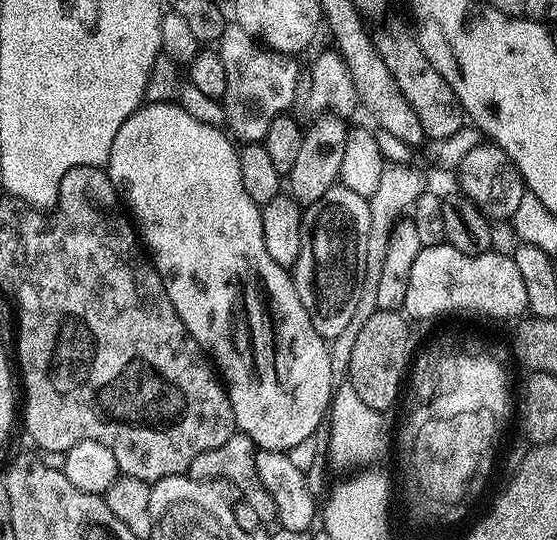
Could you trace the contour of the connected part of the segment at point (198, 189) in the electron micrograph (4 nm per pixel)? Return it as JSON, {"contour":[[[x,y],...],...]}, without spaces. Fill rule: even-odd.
{"contour":[[[158,104],[151,114],[139,112],[134,114],[119,129],[116,140],[121,144],[116,152],[115,160],[118,162],[118,171],[125,180],[128,191],[134,198],[133,207],[140,215],[140,226],[146,230],[146,238],[150,238],[154,252],[158,253],[158,263],[162,265],[164,276],[169,283],[170,299],[175,301],[179,309],[182,309],[182,317],[190,322],[190,330],[197,338],[202,338],[214,350],[214,354],[221,358],[222,363],[231,372],[232,389],[235,394],[235,407],[240,413],[236,417],[236,426],[241,433],[251,438],[255,447],[264,450],[293,451],[293,446],[306,442],[318,430],[318,425],[323,425],[331,406],[331,397],[336,387],[336,373],[330,363],[330,351],[327,339],[318,335],[318,330],[310,320],[306,312],[306,306],[290,279],[291,271],[285,266],[280,266],[270,258],[265,250],[264,236],[266,232],[262,227],[262,212],[258,206],[251,208],[253,199],[250,194],[238,196],[235,192],[235,176],[233,171],[233,159],[236,157],[236,146],[229,142],[221,133],[219,127],[207,126],[204,122],[198,122],[190,113],[182,109],[178,104]]]}

